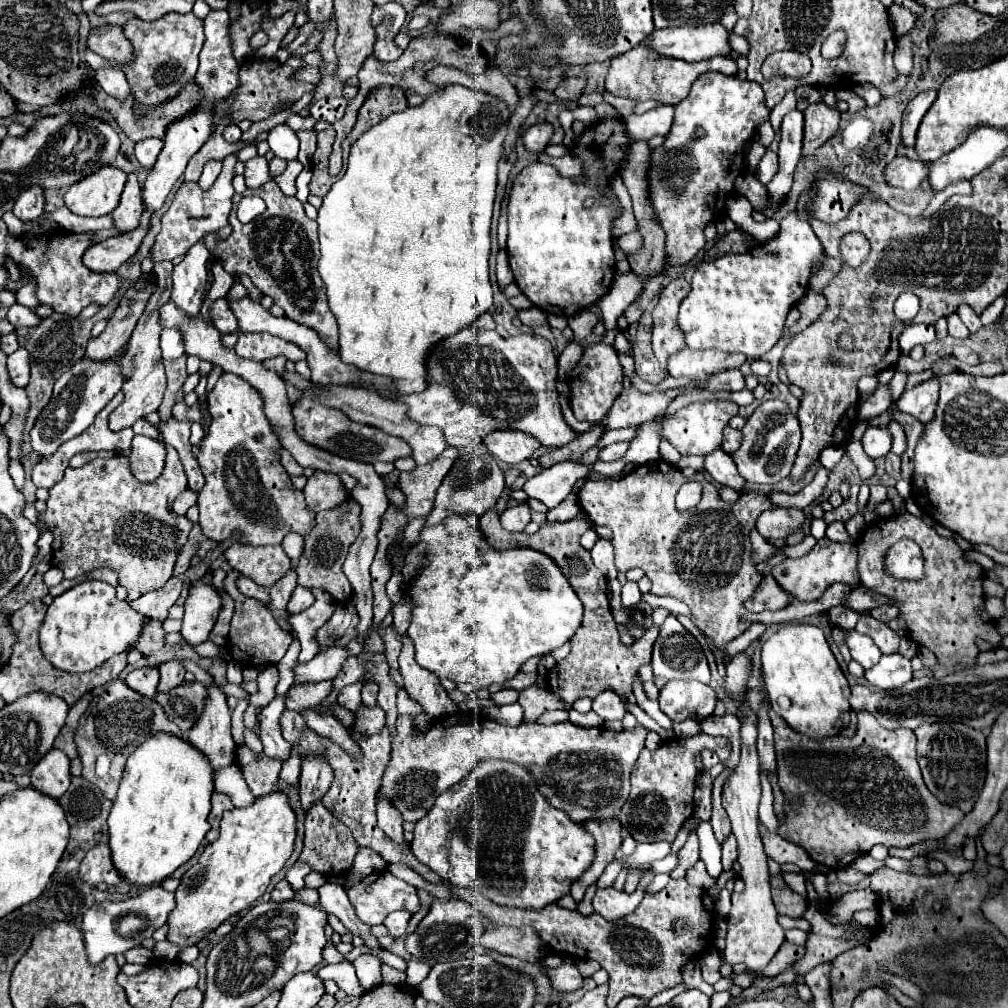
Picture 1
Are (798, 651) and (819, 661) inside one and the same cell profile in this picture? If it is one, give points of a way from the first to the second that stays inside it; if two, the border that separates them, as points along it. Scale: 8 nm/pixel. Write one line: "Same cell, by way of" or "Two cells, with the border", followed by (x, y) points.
Same cell, by way of (809, 651)

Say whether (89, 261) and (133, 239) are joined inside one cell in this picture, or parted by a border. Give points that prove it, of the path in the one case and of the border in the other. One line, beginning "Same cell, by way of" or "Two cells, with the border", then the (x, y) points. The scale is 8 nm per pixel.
Same cell, by way of (112, 255)

